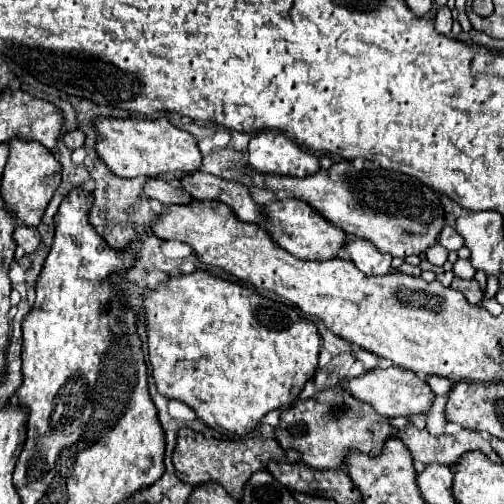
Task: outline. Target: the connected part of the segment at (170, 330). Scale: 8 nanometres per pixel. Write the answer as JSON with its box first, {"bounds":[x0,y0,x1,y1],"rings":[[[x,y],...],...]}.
{"bounds":[144,271,320,435],"rings":[[[194,271],[188,275],[174,275],[168,277],[166,281],[162,281],[158,287],[154,287],[150,293],[144,295],[144,315],[146,315],[146,335],[148,335],[148,351],[150,351],[150,365],[152,365],[152,377],[156,383],[156,389],[160,395],[168,397],[168,399],[176,399],[186,403],[196,417],[216,429],[218,433],[224,435],[246,435],[248,431],[256,429],[260,425],[260,417],[264,417],[268,411],[274,409],[282,409],[286,405],[296,403],[302,387],[306,385],[306,381],[316,373],[316,365],[318,365],[318,353],[320,353],[320,335],[314,323],[306,321],[300,317],[300,311],[288,303],[280,303],[280,301],[272,301],[268,297],[262,297],[258,293],[254,293],[252,289],[238,285],[234,281],[226,281],[220,277],[214,277],[206,271]]]}

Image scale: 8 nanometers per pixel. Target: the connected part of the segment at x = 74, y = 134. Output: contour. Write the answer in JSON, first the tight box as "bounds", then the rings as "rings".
{"bounds":[62,129,84,151],"rings":[[[74,129],[74,131],[64,133],[62,141],[64,141],[64,145],[66,145],[70,151],[74,151],[74,149],[82,147],[82,143],[84,143],[84,135],[82,135],[82,131],[80,131],[80,129]]]}

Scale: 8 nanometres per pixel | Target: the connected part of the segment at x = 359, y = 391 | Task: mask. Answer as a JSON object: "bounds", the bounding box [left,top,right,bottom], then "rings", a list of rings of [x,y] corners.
{"bounds":[342,367,432,417],"rings":[[[388,367],[388,369],[372,369],[366,371],[360,377],[354,379],[346,379],[342,383],[342,389],[346,389],[350,395],[354,395],[356,399],[370,403],[376,413],[384,415],[384,417],[410,417],[416,413],[426,413],[432,405],[432,391],[430,387],[416,377],[416,373],[412,371],[402,371],[398,367]]]}

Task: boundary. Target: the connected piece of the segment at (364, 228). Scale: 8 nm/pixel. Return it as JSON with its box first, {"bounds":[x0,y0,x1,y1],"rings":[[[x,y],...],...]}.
{"bounds":[264,161,444,257],"rings":[[[336,161],[330,169],[320,169],[308,179],[284,179],[282,175],[264,175],[264,189],[278,193],[288,191],[296,199],[308,201],[324,219],[344,233],[372,241],[380,253],[392,257],[420,255],[436,243],[444,227],[440,193],[404,173],[386,169],[356,171],[350,161]]]}

